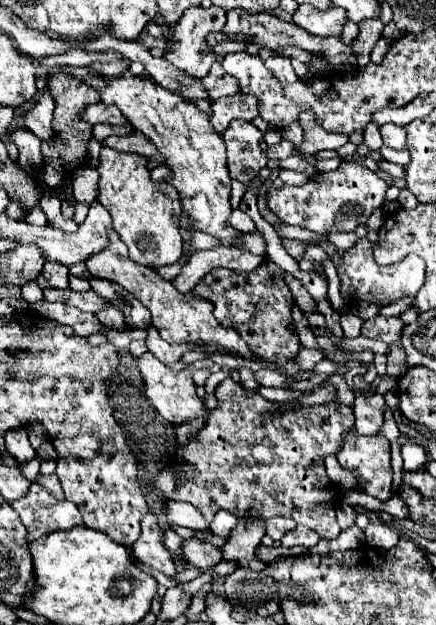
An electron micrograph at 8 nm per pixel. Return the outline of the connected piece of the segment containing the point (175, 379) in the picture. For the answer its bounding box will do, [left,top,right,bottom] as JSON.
[136,352,206,424]

